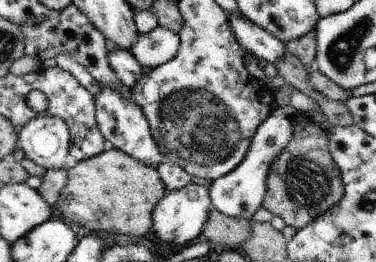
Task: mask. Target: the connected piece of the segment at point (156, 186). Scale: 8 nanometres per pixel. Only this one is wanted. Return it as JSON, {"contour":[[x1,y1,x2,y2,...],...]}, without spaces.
{"contour":[[108,147,96,157,80,160,75,166,66,170,68,179,57,201,57,210,69,224,75,222,89,228,91,232,113,232,125,236,145,236,152,227,152,214,164,198,165,185,156,167,139,162,125,151]]}

